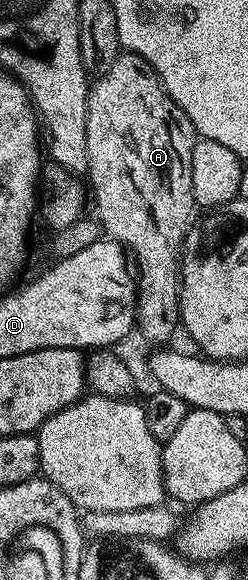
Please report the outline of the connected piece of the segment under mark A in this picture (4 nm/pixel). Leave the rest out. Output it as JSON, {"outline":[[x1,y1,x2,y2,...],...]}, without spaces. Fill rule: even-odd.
{"outline":[[125,51,118,59,114,62,114,66,110,68,110,70,102,77,99,77,89,87,88,89,88,126,86,128,86,152,88,154,88,167,86,169,86,180,90,185,90,196,94,201,96,199,96,212,95,215,98,217,99,226,111,239,116,240,118,243,124,245,125,249,130,253,131,259,134,261,135,271,138,273,138,279,136,280,136,322,135,327,138,329,138,332,141,332,142,335,145,336,146,339,149,340,150,343,156,344,152,346,164,346,167,340,172,340,176,336,176,328,181,327,180,323,180,261,182,259,182,249,184,246,184,238,189,235,190,228,188,228,188,223,192,220,192,208,195,209,197,207,196,199,194,198,194,194,192,193,192,159,194,158,194,146,197,142,196,129,193,128,192,123,190,122,190,118,186,118,186,114,182,109,175,104,175,102,170,98,170,94,164,88,164,85,160,83,159,79,151,71,149,71,148,64,144,61,141,56,137,56,136,53]]}

